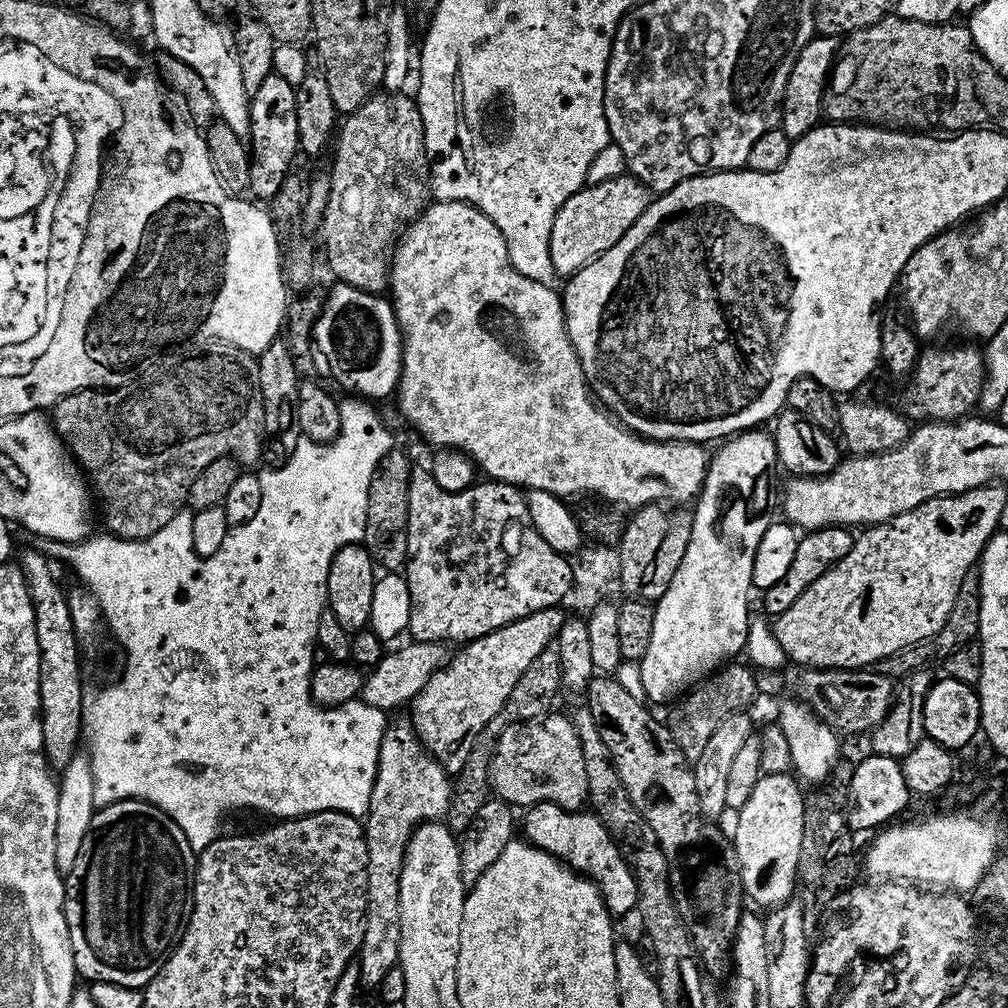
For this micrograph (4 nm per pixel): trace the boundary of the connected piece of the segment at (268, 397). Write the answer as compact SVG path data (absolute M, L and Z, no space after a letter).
M277 342L259 356L260 381L262 382L262 398L264 407L264 422L266 425L266 443L263 459L269 460L272 466L283 465L298 450L298 442L302 439L300 423L298 422L298 394L302 377L294 366L292 352L287 343Z

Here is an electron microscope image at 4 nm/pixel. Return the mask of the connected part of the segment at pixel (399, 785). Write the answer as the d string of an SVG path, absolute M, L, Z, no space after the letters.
M404 718L389 723L388 732L384 735L382 754L380 755L380 770L374 788L372 809L366 817L366 835L368 838L368 921L366 922L366 938L360 947L358 957L361 966L361 978L365 989L379 989L390 970L400 966L400 951L402 950L402 906L400 905L400 875L404 870L406 854L412 841L412 835L421 824L440 822L451 813L454 784L449 773L433 758L424 743L420 740L411 719Z

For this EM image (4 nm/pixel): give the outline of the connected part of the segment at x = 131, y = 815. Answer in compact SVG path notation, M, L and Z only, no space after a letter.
M123 800L117 804L101 807L97 811L92 823L92 834L84 849L84 854L76 865L76 885L68 888L68 925L70 926L70 938L72 949L76 955L76 970L81 977L84 976L88 982L99 982L101 984L117 984L123 988L135 988L137 990L147 989L149 984L158 978L158 974L168 964L173 952L176 951L184 934L188 930L188 924L192 920L194 907L194 877L198 867L198 853L192 849L186 834L182 834L182 826L152 804L145 800Z

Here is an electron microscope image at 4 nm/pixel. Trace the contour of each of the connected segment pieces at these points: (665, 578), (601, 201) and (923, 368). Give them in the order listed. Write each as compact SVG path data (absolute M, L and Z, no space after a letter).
M651 506L639 509L633 516L636 517L627 521L624 537L618 545L621 554L620 587L625 597L659 602L666 590L670 590L670 582L674 582L674 574L678 574L678 566L682 566L682 558L686 558L692 537L693 513Z
M625 174L604 185L585 187L583 192L574 194L556 215L550 240L550 258L554 262L557 277L571 278L598 258L602 258L646 214L650 203L650 189L641 184L635 176Z
M968 346L972 348L936 348L933 352L925 351L923 355L920 357L920 363L916 366L916 373L910 378L910 383L907 385L908 388L908 396L912 401L909 402L905 408L902 408L903 415L907 417L909 421L915 422L915 420L920 420L916 422L960 422L965 418L971 417L973 415L972 407L975 409L977 405L980 403L980 396L984 392L984 382L986 379L986 356L983 351L980 352L979 347L976 346Z

